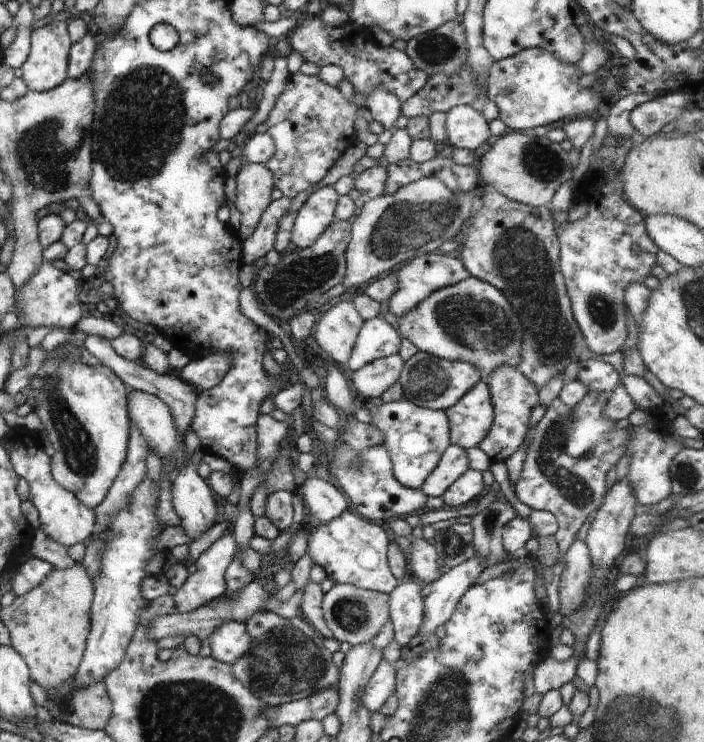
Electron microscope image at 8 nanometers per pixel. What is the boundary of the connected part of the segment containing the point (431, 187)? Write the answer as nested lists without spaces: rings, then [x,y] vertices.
[[[424,177],[398,188],[392,194],[384,193],[366,200],[358,218],[351,224],[351,237],[345,252],[347,267],[343,282],[346,290],[392,273],[394,268],[400,268],[404,262],[410,261],[413,255],[436,252],[444,241],[458,234],[458,228],[466,220],[466,216],[471,215],[474,195],[471,191],[451,191],[441,180]]]

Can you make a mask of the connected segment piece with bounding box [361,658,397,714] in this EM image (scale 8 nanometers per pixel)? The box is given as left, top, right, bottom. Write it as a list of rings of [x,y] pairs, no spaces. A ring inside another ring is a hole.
[[[382,658],[372,678],[365,686],[361,698],[363,707],[366,707],[372,714],[379,712],[386,700],[395,692],[396,679],[395,662],[388,662]]]

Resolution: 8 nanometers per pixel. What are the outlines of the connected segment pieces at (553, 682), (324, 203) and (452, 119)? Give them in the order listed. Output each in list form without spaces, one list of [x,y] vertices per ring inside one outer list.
[[[545,655],[535,666],[533,671],[534,686],[540,694],[549,690],[559,689],[577,676],[578,658],[572,656],[568,660],[558,661]]]
[[[332,185],[322,186],[313,192],[297,212],[291,242],[295,249],[312,246],[316,239],[336,220],[335,208],[338,193]]]
[[[456,105],[445,115],[447,142],[454,147],[481,152],[493,141],[489,123],[475,105]]]

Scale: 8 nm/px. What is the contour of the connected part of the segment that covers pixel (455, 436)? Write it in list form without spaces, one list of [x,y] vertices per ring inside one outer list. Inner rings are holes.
[[[482,378],[453,407],[445,410],[450,442],[463,449],[478,446],[493,423],[494,407],[488,385]]]

